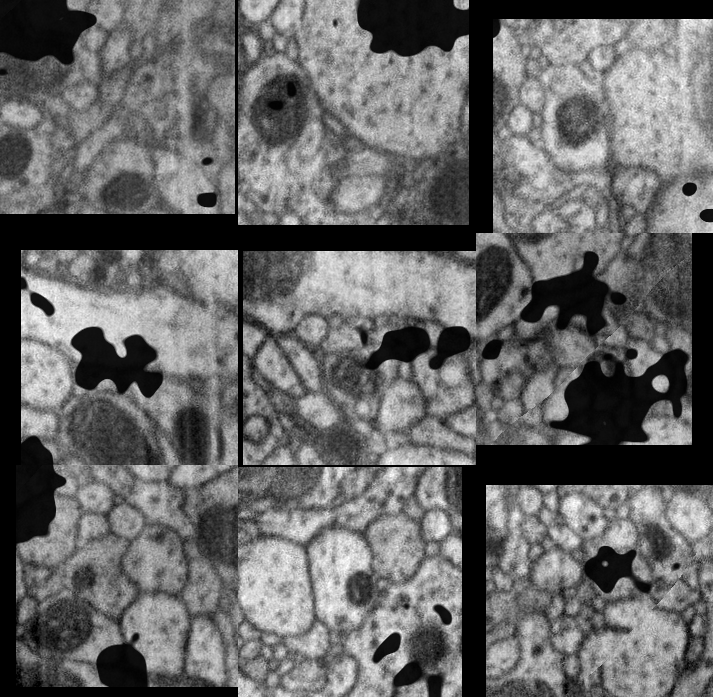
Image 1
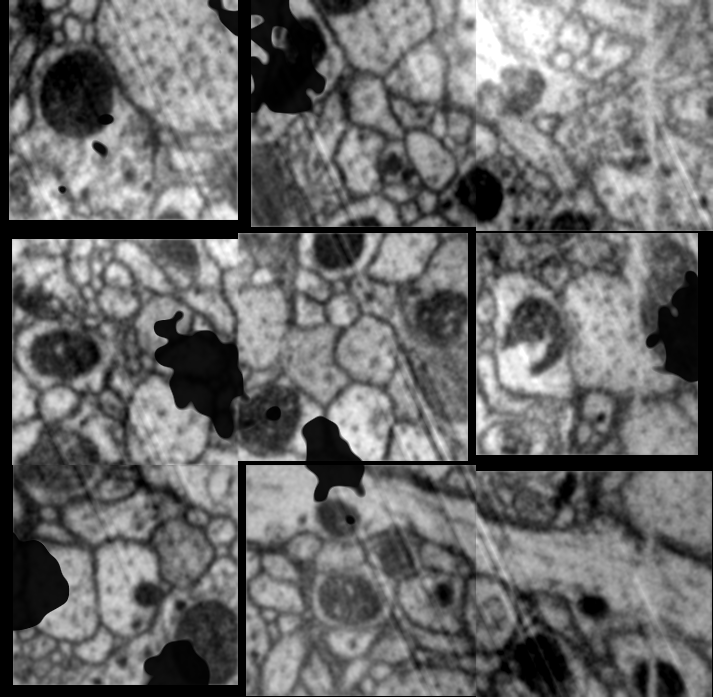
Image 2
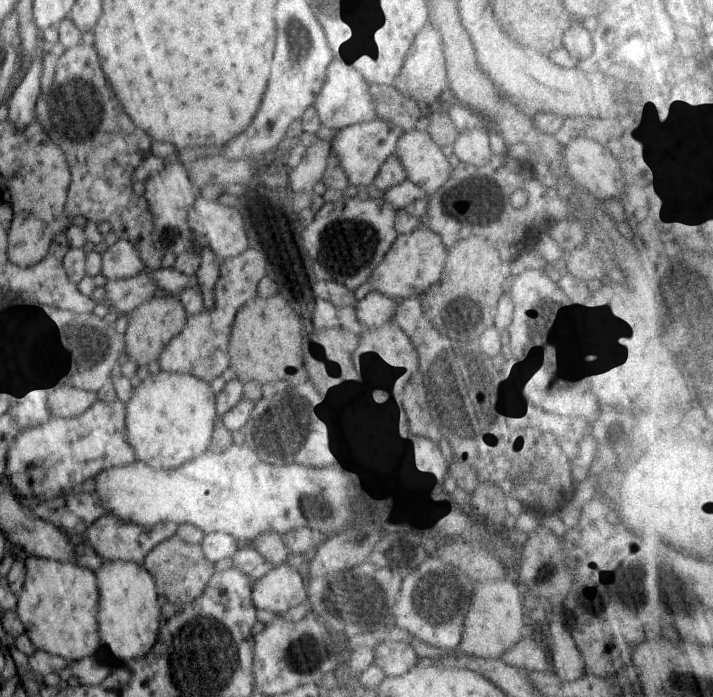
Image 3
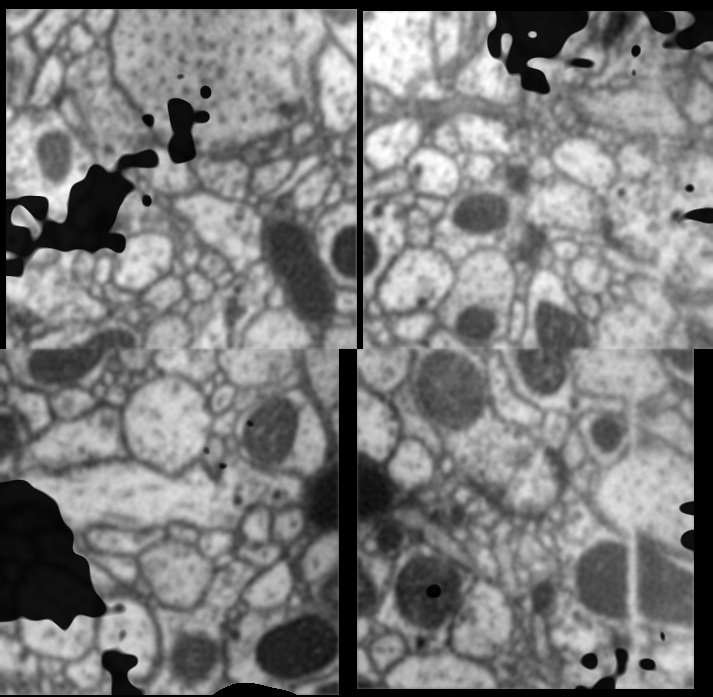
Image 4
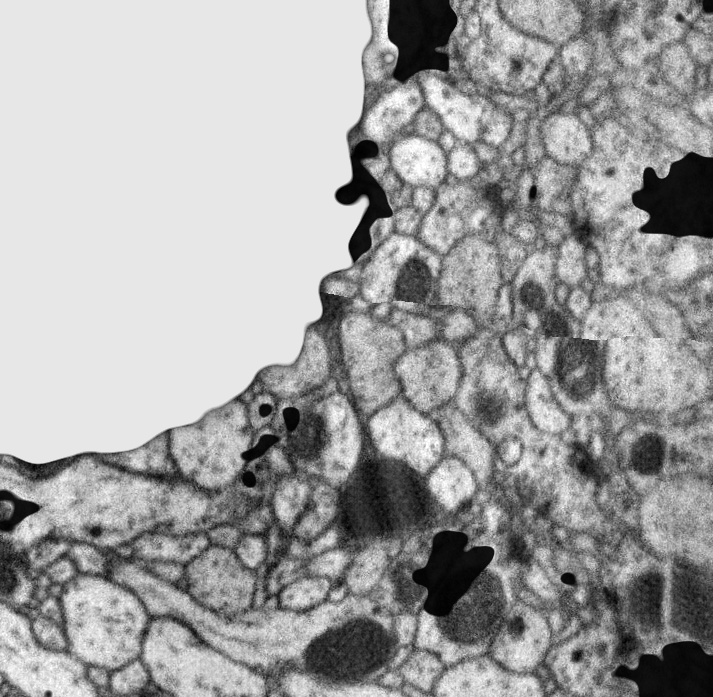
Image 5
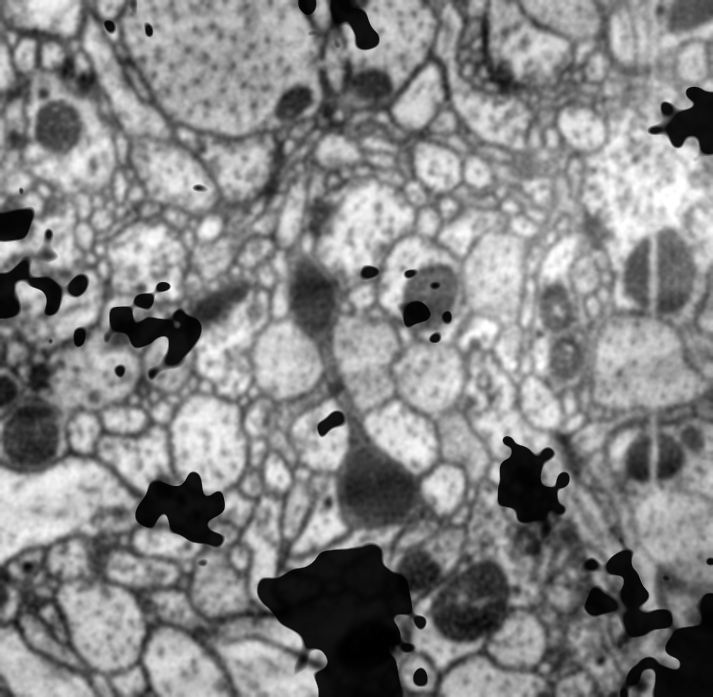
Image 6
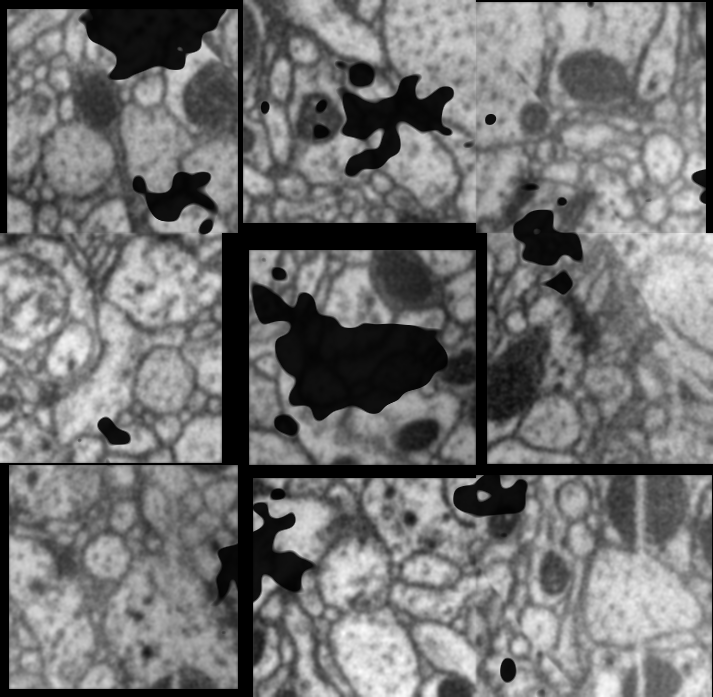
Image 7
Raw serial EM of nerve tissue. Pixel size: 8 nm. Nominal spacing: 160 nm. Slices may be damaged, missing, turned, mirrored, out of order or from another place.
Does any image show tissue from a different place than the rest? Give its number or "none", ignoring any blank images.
none

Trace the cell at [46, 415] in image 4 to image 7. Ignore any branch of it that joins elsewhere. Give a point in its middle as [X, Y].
[87, 452]

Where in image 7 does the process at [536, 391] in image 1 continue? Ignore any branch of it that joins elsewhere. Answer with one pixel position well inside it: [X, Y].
[658, 71]

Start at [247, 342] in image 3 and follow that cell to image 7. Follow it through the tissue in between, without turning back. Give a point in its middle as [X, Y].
[77, 161]

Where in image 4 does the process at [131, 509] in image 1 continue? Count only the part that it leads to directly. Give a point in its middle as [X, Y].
[414, 327]

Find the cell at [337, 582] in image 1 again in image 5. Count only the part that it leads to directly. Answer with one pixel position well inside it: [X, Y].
[181, 665]

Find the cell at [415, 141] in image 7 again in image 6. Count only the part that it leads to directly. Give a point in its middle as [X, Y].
[170, 174]

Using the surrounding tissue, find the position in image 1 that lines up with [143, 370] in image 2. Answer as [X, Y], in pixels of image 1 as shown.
[606, 628]

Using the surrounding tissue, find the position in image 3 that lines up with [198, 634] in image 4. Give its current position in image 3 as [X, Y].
[216, 636]

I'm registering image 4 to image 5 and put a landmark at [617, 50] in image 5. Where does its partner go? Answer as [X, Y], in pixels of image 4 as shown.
[636, 62]

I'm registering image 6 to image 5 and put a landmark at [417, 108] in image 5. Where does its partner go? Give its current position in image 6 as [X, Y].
[430, 110]

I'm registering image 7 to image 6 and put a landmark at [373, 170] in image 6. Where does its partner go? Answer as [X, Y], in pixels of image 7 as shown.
[592, 156]

